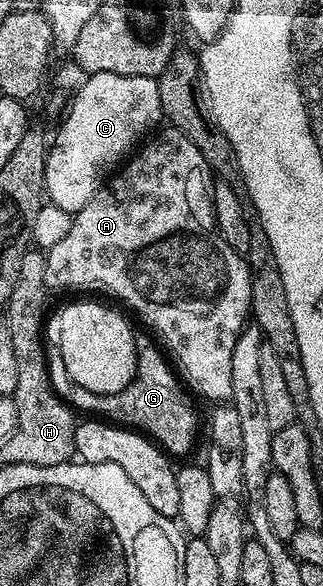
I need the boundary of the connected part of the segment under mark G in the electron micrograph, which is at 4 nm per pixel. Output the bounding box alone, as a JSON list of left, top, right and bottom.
[46,334,198,457]

